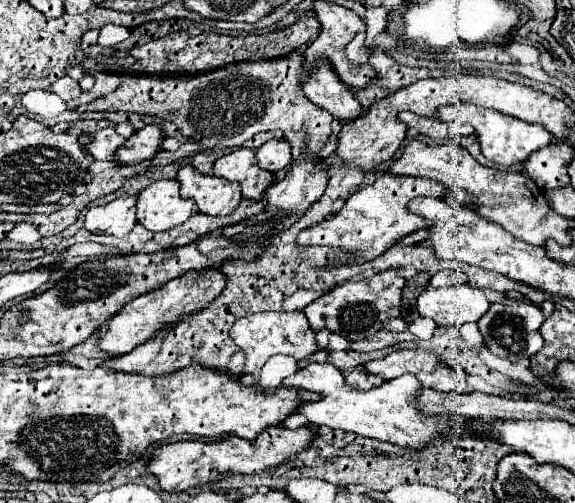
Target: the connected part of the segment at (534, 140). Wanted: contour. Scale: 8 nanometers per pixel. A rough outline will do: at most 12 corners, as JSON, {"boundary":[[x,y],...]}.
{"boundary":[[472,103],[438,107],[476,131],[484,157],[506,165],[554,139],[542,125]]}

